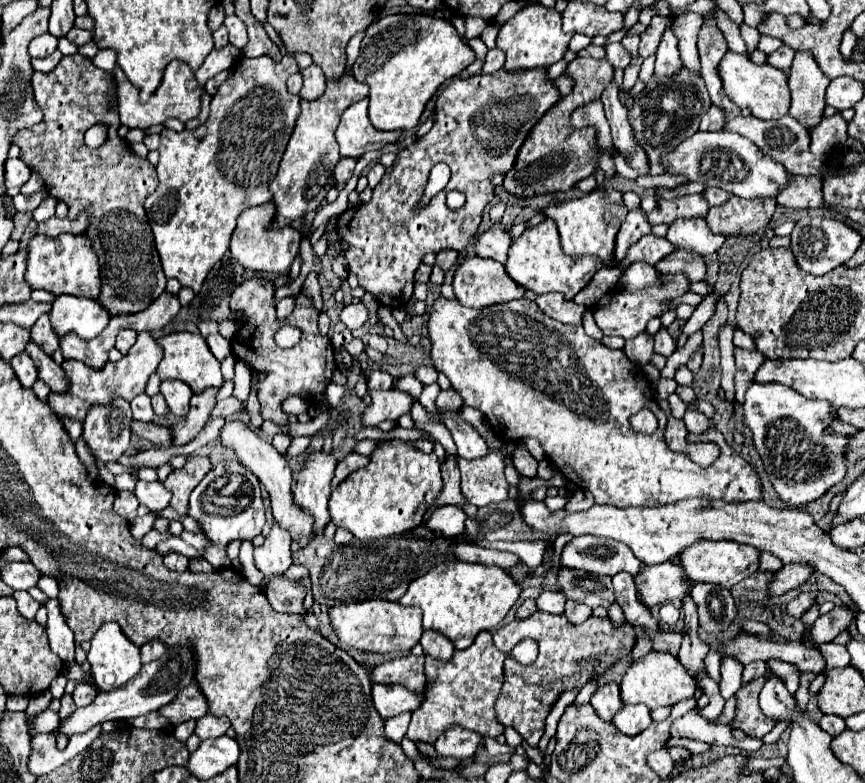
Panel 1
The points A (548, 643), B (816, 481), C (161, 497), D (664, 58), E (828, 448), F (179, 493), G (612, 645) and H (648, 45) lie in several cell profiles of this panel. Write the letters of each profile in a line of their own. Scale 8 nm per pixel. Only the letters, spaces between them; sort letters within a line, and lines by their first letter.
A G
B E
C
D
F
H

